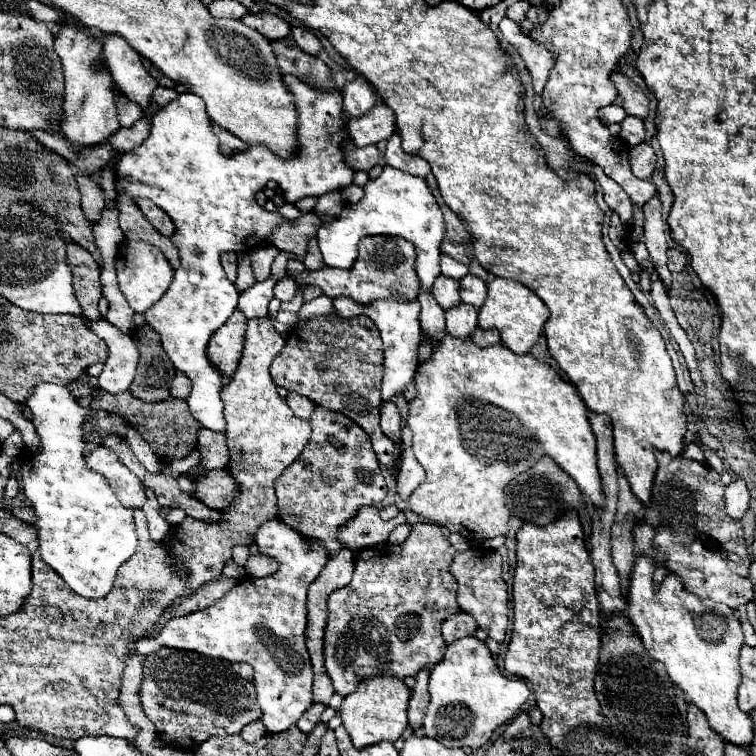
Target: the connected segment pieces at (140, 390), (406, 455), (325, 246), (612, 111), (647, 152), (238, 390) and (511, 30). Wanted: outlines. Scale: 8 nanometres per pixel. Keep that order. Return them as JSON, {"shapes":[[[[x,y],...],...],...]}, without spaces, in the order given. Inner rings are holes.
{"shapes":[[[[142,325],[134,329],[132,339],[140,351],[140,363],[128,391],[146,403],[166,401],[170,397],[170,381],[174,379],[176,369],[166,357],[158,333],[150,325]]],[[[405,426],[402,429],[402,471],[398,475],[400,479],[396,479],[398,481],[398,493],[402,495],[402,499],[408,499],[410,493],[426,479],[422,465],[414,457],[412,438],[411,430]]],[[[384,167],[380,177],[364,185],[364,197],[358,203],[346,203],[342,213],[320,225],[318,247],[328,267],[350,269],[358,257],[358,243],[364,235],[396,235],[410,239],[416,245],[416,275],[420,289],[432,289],[434,279],[440,275],[440,245],[446,239],[444,215],[422,177],[402,173],[394,167]]],[[[614,103],[614,105],[602,107],[602,109],[598,111],[598,117],[600,117],[600,121],[602,121],[604,125],[612,125],[612,123],[620,123],[620,121],[626,117],[626,111],[624,111],[618,103]]],[[[640,143],[630,149],[630,167],[636,177],[648,179],[654,171],[654,163],[656,163],[656,155],[648,143]]],[[[270,317],[248,319],[246,343],[240,365],[232,375],[232,381],[222,389],[222,403],[226,415],[226,439],[230,447],[228,471],[240,485],[240,495],[224,509],[224,517],[218,525],[186,517],[178,527],[174,525],[164,539],[164,545],[176,555],[174,565],[184,561],[190,569],[190,589],[198,589],[202,583],[220,577],[224,563],[232,557],[234,545],[250,545],[256,529],[276,517],[276,493],[274,483],[282,471],[302,453],[310,441],[310,423],[298,419],[286,401],[278,395],[270,377],[270,365],[284,347],[284,339],[274,331]]],[[[504,17],[500,21],[500,31],[502,31],[504,39],[518,51],[518,55],[526,63],[526,69],[530,71],[534,93],[540,95],[548,81],[548,73],[554,65],[554,55],[546,47],[534,43],[526,33],[520,31],[518,23],[510,21],[508,17]]]]}

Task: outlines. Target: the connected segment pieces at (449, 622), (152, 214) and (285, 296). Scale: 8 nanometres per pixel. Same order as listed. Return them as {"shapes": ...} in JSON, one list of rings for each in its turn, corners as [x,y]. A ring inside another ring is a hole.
{"shapes":[[[[456,613],[452,617],[448,617],[442,625],[442,635],[446,639],[446,643],[452,643],[456,639],[462,639],[462,637],[468,637],[468,635],[474,635],[478,629],[478,623],[474,621],[474,617],[470,617],[468,613]]],[[[136,199],[136,205],[140,207],[140,211],[148,217],[148,221],[150,221],[162,235],[170,237],[170,235],[174,233],[174,223],[172,223],[172,219],[170,219],[158,205],[154,205],[154,203],[148,201],[148,199]]],[[[284,277],[282,281],[276,283],[276,287],[274,287],[274,297],[280,299],[280,301],[290,301],[290,299],[296,295],[296,291],[298,291],[296,281],[290,279],[290,277]]]]}

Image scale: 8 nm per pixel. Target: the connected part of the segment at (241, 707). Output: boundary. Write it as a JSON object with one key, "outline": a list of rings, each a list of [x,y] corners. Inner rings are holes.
{"outline":[[[162,647],[144,657],[140,701],[146,717],[156,725],[158,739],[190,753],[212,735],[240,733],[250,721],[260,719],[252,681],[234,673],[228,661],[184,649]]]}

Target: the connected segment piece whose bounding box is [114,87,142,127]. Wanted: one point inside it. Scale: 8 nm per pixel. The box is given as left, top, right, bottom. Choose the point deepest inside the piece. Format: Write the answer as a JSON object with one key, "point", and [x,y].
{"point":[127,110]}

